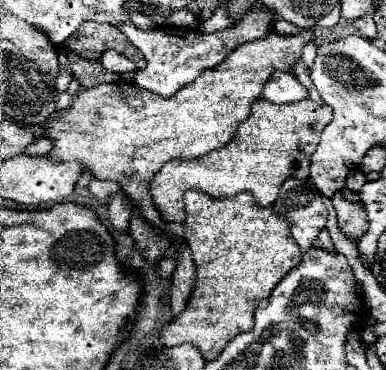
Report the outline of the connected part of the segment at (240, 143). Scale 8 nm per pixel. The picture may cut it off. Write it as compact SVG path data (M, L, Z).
M310 98L284 106L258 100L252 104L248 120L242 122L236 136L224 148L192 162L172 160L164 164L148 186L152 200L168 222L182 222L182 196L186 190L200 190L212 198L234 198L240 192L252 192L254 202L260 208L268 208L274 204L286 178L306 180L310 176L310 156L328 120L332 120L332 110L318 106Z

